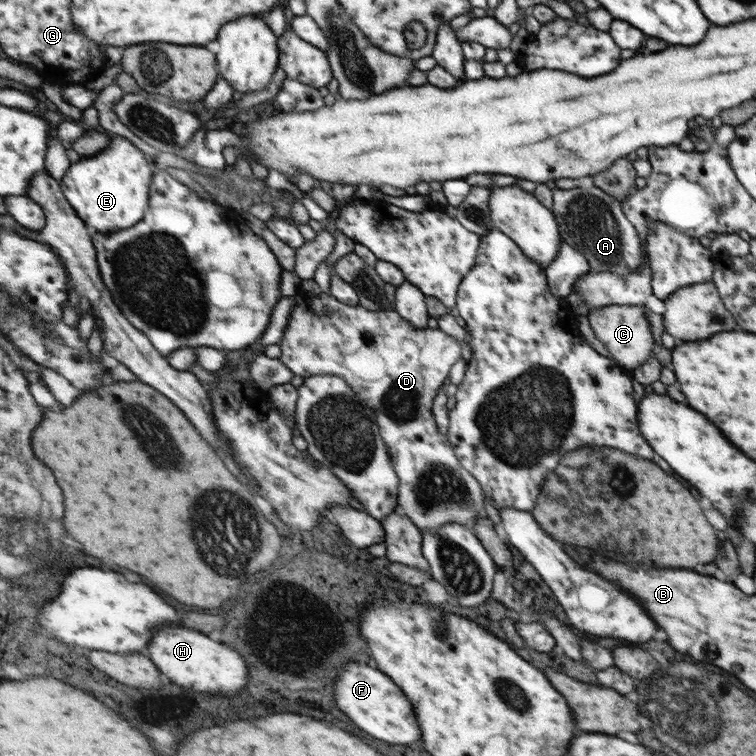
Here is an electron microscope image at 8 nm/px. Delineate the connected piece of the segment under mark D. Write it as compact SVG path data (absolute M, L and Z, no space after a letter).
M299 289L293 297L293 302L296 304L293 305L288 326L277 344L281 364L302 379L317 374L339 376L352 387L355 394L360 395L360 398L373 408L376 412L376 425L390 455L389 460L400 479L397 506L415 528L420 532L435 532L443 525L455 523L472 531L477 518L486 516L483 490L480 483L461 466L453 447L441 433L432 414L432 402L436 398L437 390L447 378L447 372L453 366L453 362L459 360L459 340L439 332L439 329L426 327L417 330L415 326L409 326L409 322L405 322L395 310L365 310L365 307L358 304L351 306L342 303L329 293L309 296Z

